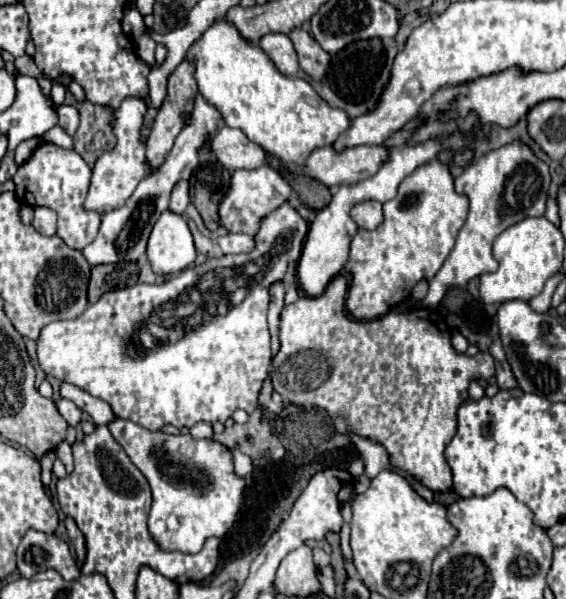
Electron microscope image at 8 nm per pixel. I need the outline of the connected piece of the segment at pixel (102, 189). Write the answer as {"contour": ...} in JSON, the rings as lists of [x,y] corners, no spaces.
{"contour":[[[126,98],[120,108],[114,112],[114,134],[118,138],[116,146],[110,152],[104,152],[94,170],[92,170],[92,184],[90,184],[90,192],[88,198],[84,202],[86,210],[96,210],[100,214],[106,214],[110,210],[116,210],[120,206],[124,206],[124,202],[130,198],[130,194],[136,190],[136,184],[146,176],[148,172],[148,164],[146,164],[146,148],[140,142],[140,126],[142,126],[142,118],[146,112],[148,100],[140,100],[140,98]]]}

